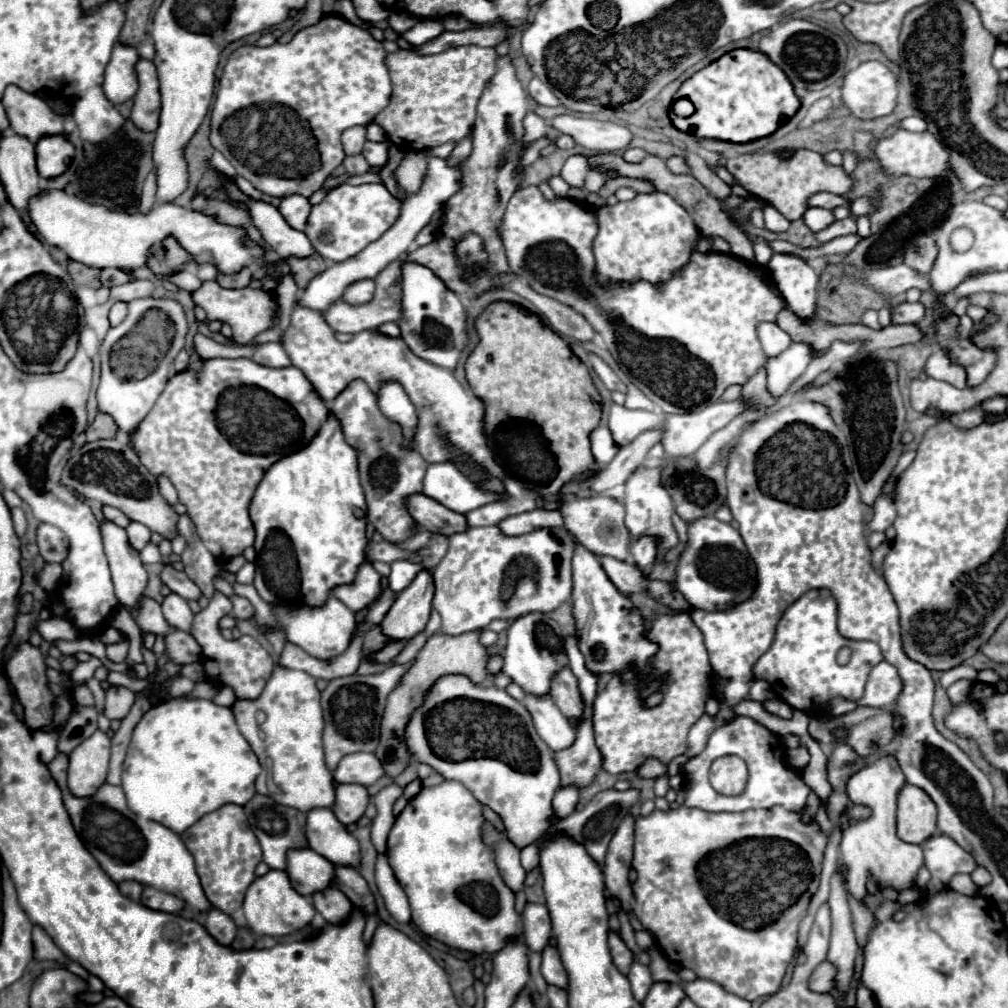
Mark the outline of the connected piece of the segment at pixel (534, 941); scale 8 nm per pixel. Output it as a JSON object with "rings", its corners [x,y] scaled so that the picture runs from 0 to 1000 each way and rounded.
{"rings":[[[523,896],[517,914],[517,926],[525,943],[539,943],[547,930],[547,912],[541,898]]]}

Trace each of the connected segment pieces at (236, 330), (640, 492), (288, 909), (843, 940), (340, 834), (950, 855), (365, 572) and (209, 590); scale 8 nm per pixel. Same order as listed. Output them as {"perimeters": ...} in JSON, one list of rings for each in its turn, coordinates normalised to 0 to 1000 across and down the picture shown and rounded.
{"perimeters":[[[[205,279],[191,291],[191,299],[205,311],[205,318],[217,316],[221,320],[227,320],[233,340],[247,340],[255,330],[261,330],[263,326],[275,322],[273,295],[259,287],[221,287],[215,279]]],[[[636,461],[634,465],[630,465],[630,469],[626,469],[626,473],[620,479],[618,501],[622,505],[620,521],[622,521],[624,529],[626,529],[626,533],[636,533],[636,531],[654,533],[654,555],[660,551],[660,547],[664,543],[670,543],[674,539],[672,529],[668,525],[668,519],[666,519],[666,511],[668,511],[670,503],[668,503],[668,497],[666,497],[666,491],[662,489],[662,485],[658,485],[656,463]]],[[[269,862],[261,870],[255,870],[247,878],[243,886],[243,894],[241,894],[241,904],[243,904],[247,922],[255,928],[267,928],[267,930],[283,930],[283,928],[301,926],[303,922],[307,922],[313,908],[313,900],[309,898],[309,892],[293,886],[293,882],[287,876],[285,866],[273,864],[273,862]]],[[[828,866],[824,872],[824,888],[822,888],[822,900],[824,900],[824,912],[826,912],[826,924],[824,924],[824,938],[820,945],[820,953],[828,957],[828,981],[834,985],[840,985],[846,971],[846,951],[850,947],[850,934],[844,918],[844,904],[840,896],[840,882],[836,876],[836,868]]],[[[309,803],[305,807],[305,840],[311,842],[313,846],[320,848],[322,852],[326,852],[330,858],[346,858],[346,860],[356,858],[356,836],[334,814],[334,811],[330,809],[328,803]]],[[[926,828],[924,832],[920,832],[916,836],[916,846],[918,860],[924,866],[924,874],[918,882],[920,892],[926,890],[930,884],[938,882],[947,866],[965,866],[969,860],[963,846],[953,842],[939,828]]],[[[364,557],[354,564],[350,578],[334,580],[332,584],[328,584],[328,590],[340,596],[352,608],[366,602],[376,592],[376,588],[378,588],[378,570]]],[[[186,511],[178,513],[176,527],[180,531],[184,531],[184,535],[186,535],[186,545],[180,551],[180,557],[184,561],[184,568],[199,584],[199,588],[205,594],[209,594],[213,588],[211,572],[219,566],[219,561],[217,561],[215,553],[211,553],[205,547],[205,543],[197,537],[197,533],[193,529],[193,521],[189,519],[189,515]]]]}

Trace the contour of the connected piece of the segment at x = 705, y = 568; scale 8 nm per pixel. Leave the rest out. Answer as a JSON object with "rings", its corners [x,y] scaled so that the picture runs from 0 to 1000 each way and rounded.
{"rings":[[[695,513],[686,519],[680,545],[672,557],[670,582],[686,602],[699,606],[717,604],[743,594],[749,584],[749,561],[733,527],[709,513]]]}

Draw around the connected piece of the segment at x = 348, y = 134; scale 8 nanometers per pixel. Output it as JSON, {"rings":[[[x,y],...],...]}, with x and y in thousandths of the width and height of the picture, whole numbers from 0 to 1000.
{"rings":[[[348,126],[344,130],[340,130],[338,134],[338,142],[340,142],[340,150],[344,156],[348,154],[356,154],[360,150],[360,142],[364,140],[362,136],[362,126]]]}

